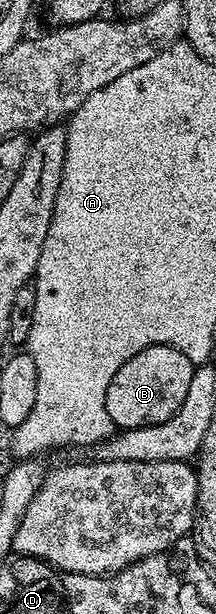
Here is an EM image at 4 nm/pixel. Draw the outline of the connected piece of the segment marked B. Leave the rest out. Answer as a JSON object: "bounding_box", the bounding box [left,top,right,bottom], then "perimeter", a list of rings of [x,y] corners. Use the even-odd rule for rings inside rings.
{"bounding_box":[106,345,191,430],"perimeter":[[[149,345],[140,355],[132,355],[132,359],[112,375],[112,383],[108,383],[106,410],[112,415],[112,423],[119,430],[125,430],[162,425],[172,419],[172,415],[180,411],[184,395],[188,395],[191,372],[188,358],[170,345]]]}

